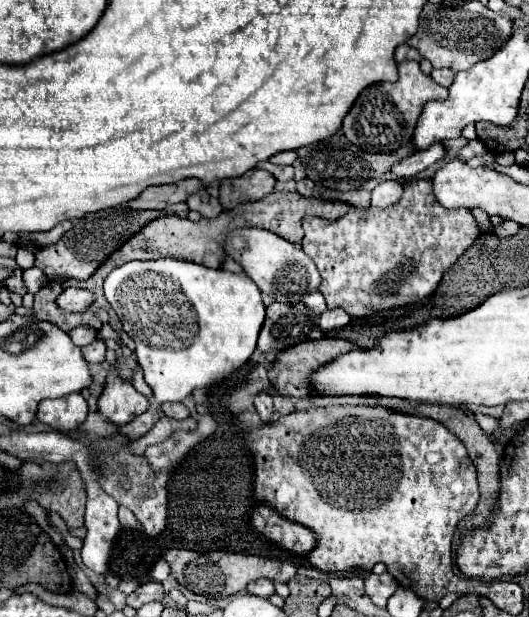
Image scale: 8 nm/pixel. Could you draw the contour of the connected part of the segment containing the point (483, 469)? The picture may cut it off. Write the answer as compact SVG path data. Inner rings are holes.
M367 395L367 397L335 397L337 403L347 403L347 405L381 405L381 407L387 407L387 409L393 409L393 411L401 411L401 413L411 413L411 415L421 415L421 417L431 417L439 423L443 423L449 431L453 431L461 443L467 447L469 451L469 457L471 461L475 463L477 467L477 477L479 477L479 503L475 507L475 511L465 517L459 527L455 531L455 535L452 541L452 547L458 547L461 540L461 533L467 531L467 529L475 529L475 527L483 527L483 523L487 521L487 517L493 513L495 509L495 501L497 501L497 495L499 495L499 461L501 461L501 449L497 449L493 445L493 441L489 439L489 435L483 433L483 429L477 425L477 421L473 419L473 415L465 413L463 409L453 409L453 407L439 407L439 405L415 405L415 407L407 407L407 401L403 399L387 399L387 397L373 397L373 395Z

